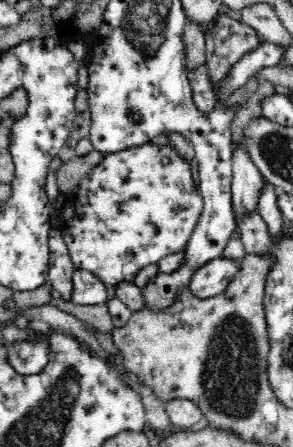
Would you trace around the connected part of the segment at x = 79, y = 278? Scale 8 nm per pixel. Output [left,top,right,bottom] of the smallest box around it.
[71,269,109,306]

